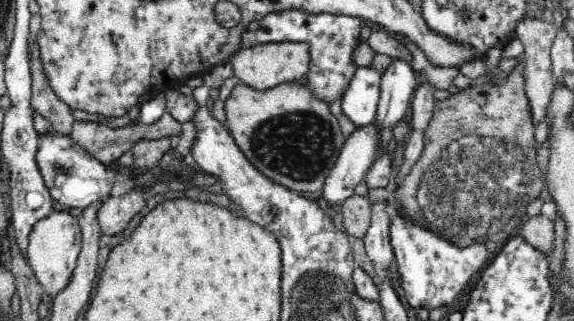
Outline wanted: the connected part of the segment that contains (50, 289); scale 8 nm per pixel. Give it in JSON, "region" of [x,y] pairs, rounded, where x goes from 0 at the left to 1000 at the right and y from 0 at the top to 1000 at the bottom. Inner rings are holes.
{"region":[[[94,657],[85,679],[70,685],[63,698],[61,717],[49,741],[52,745],[52,760],[49,760],[52,832],[87,935],[94,938],[94,928],[111,907],[125,872],[141,785],[141,726],[136,682],[129,682],[117,660]]]}

